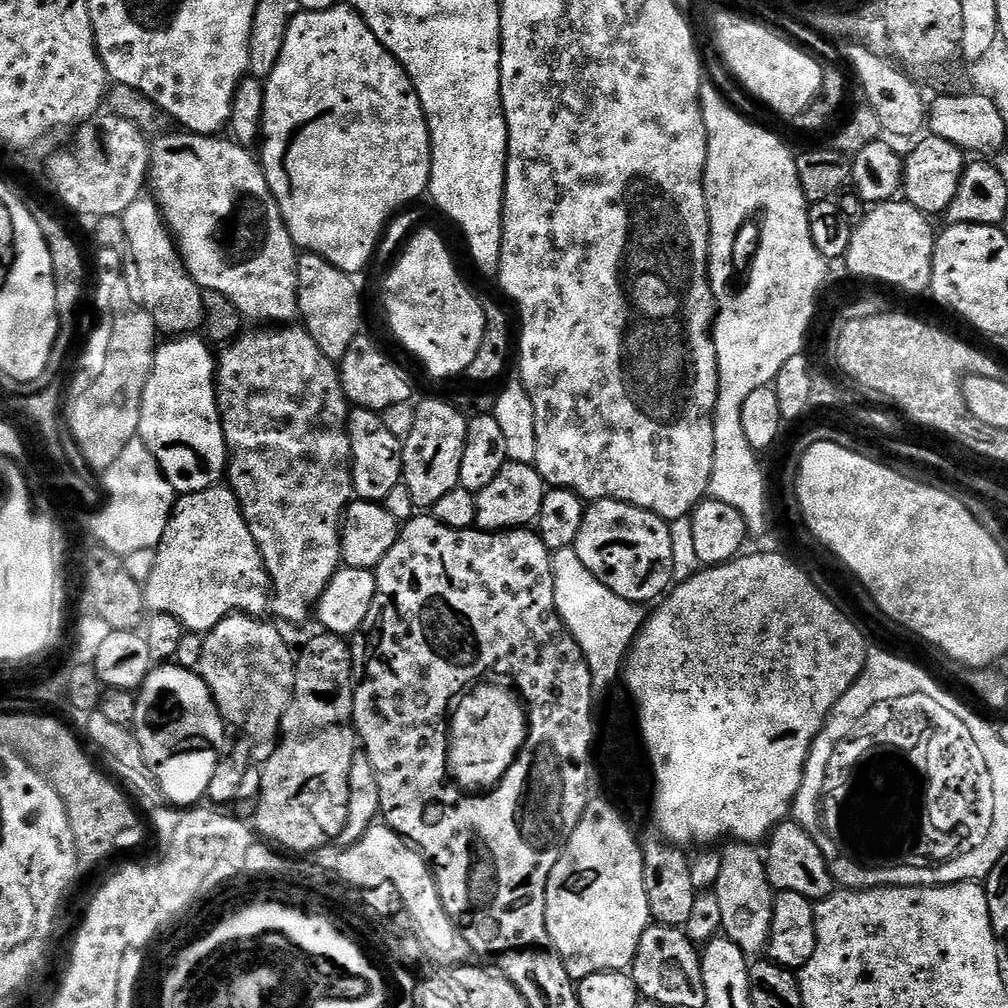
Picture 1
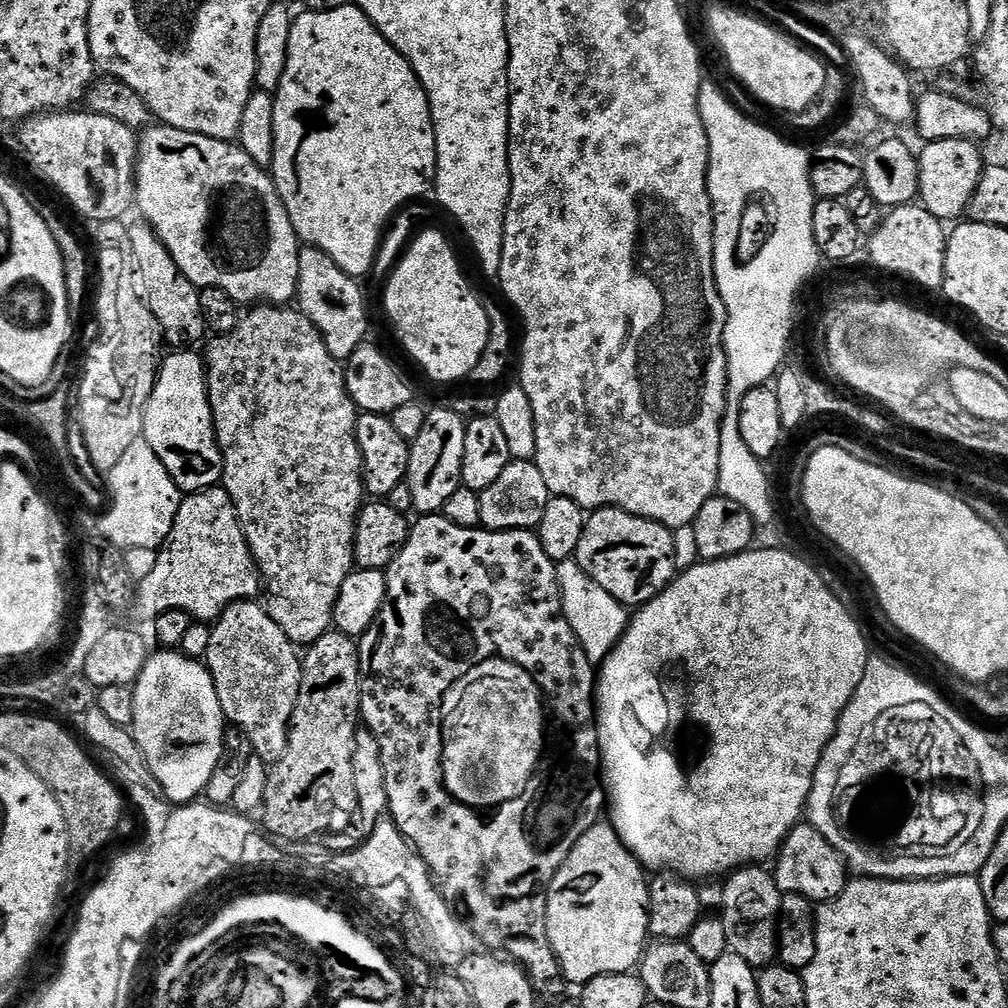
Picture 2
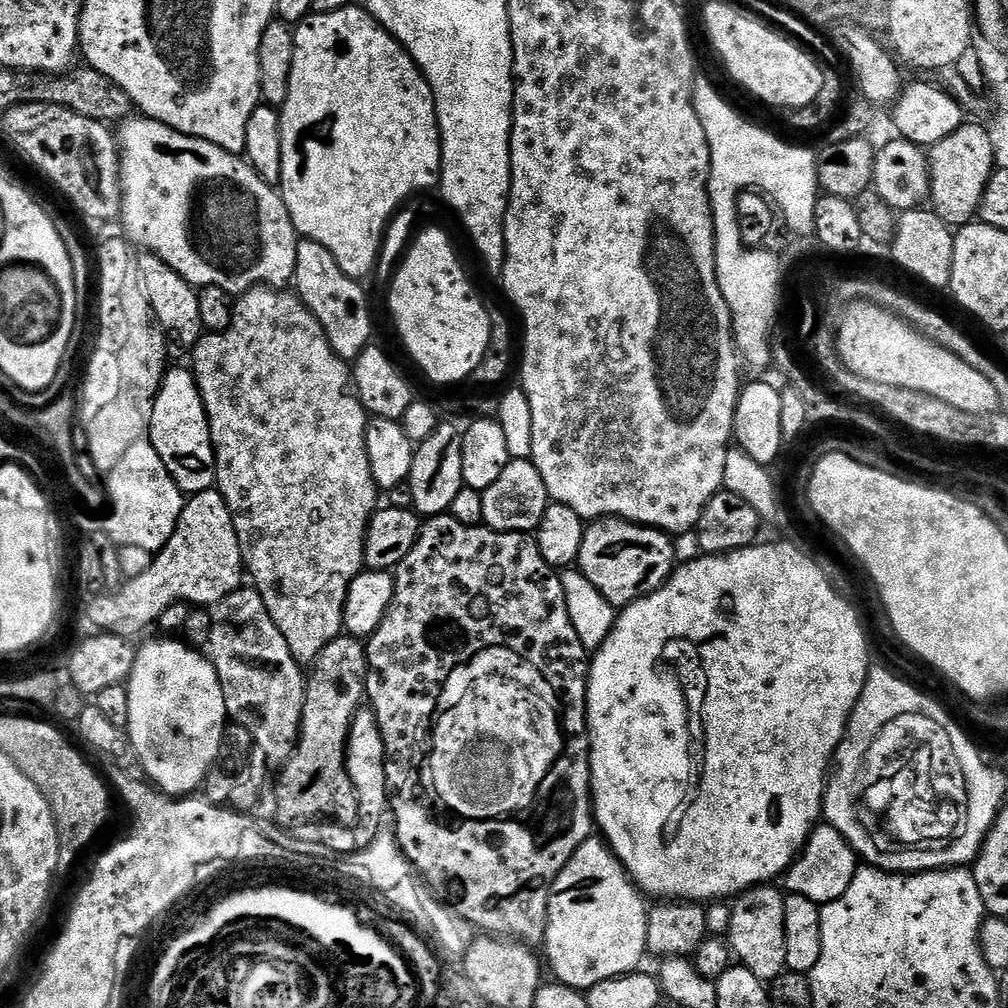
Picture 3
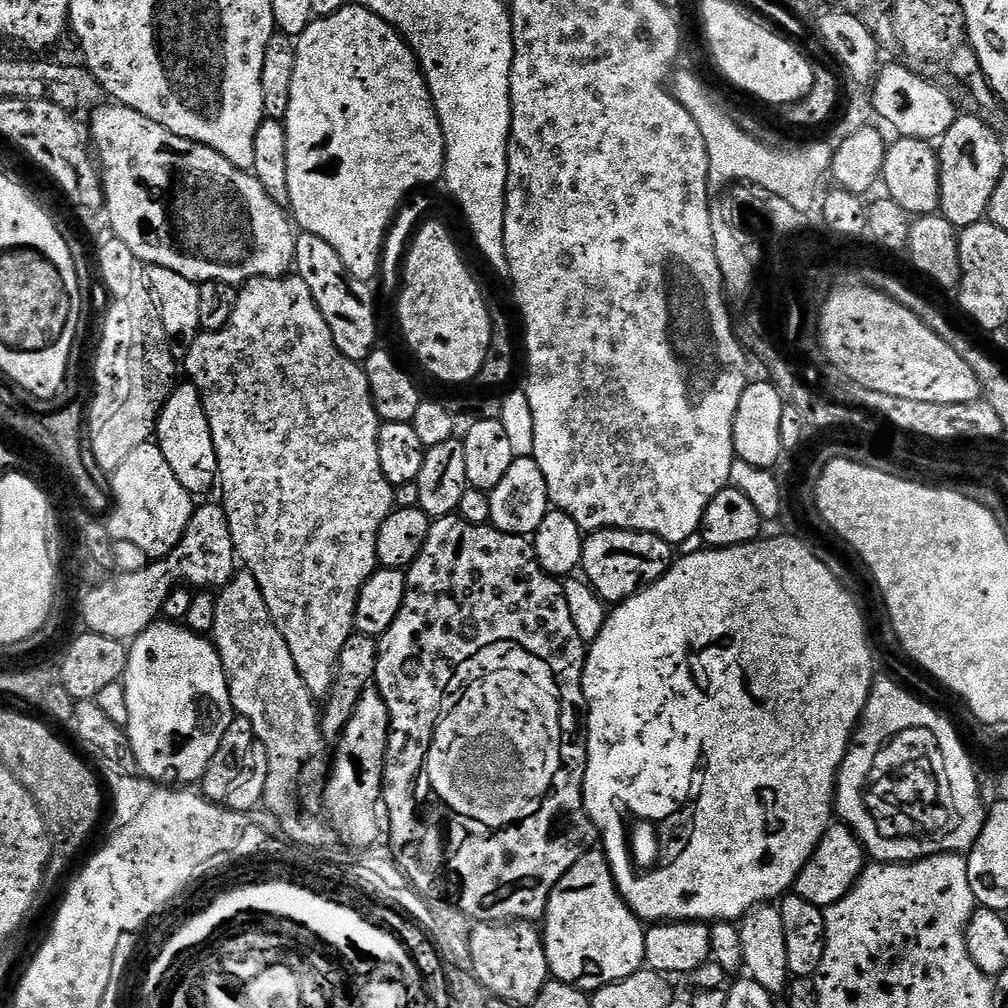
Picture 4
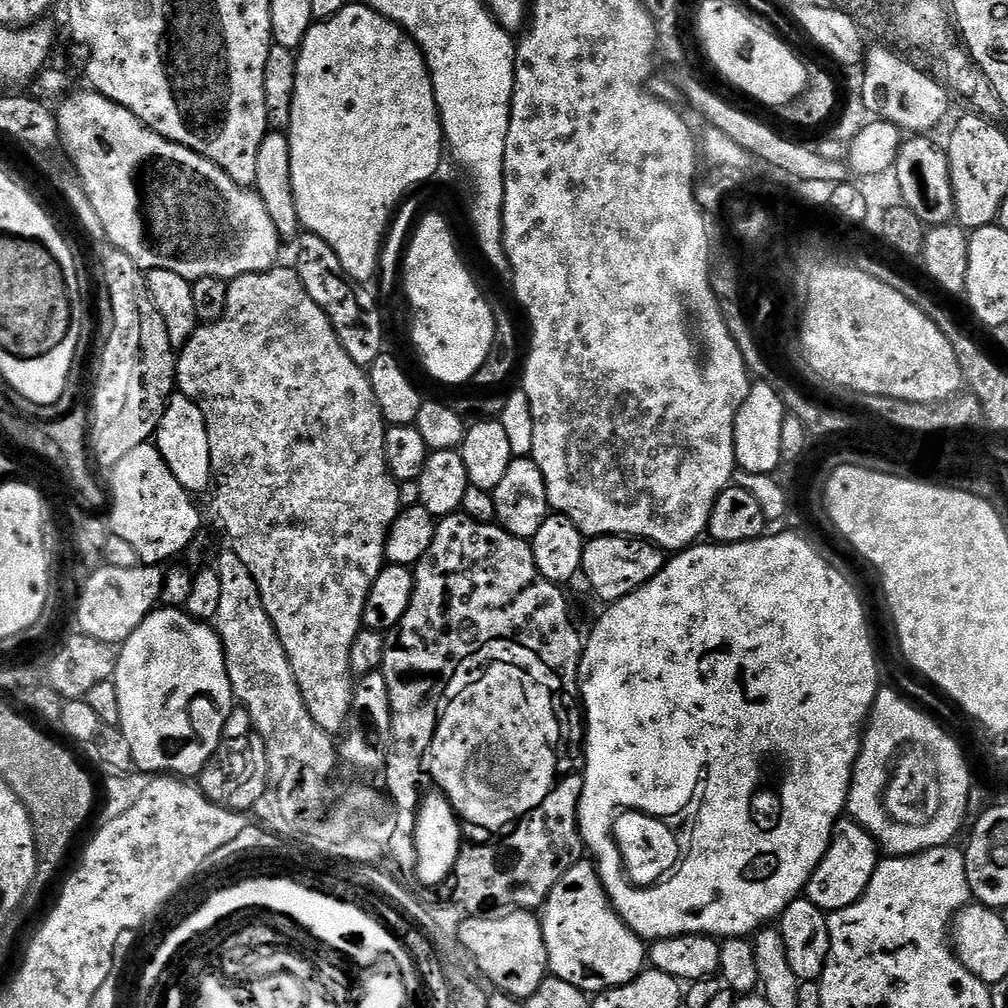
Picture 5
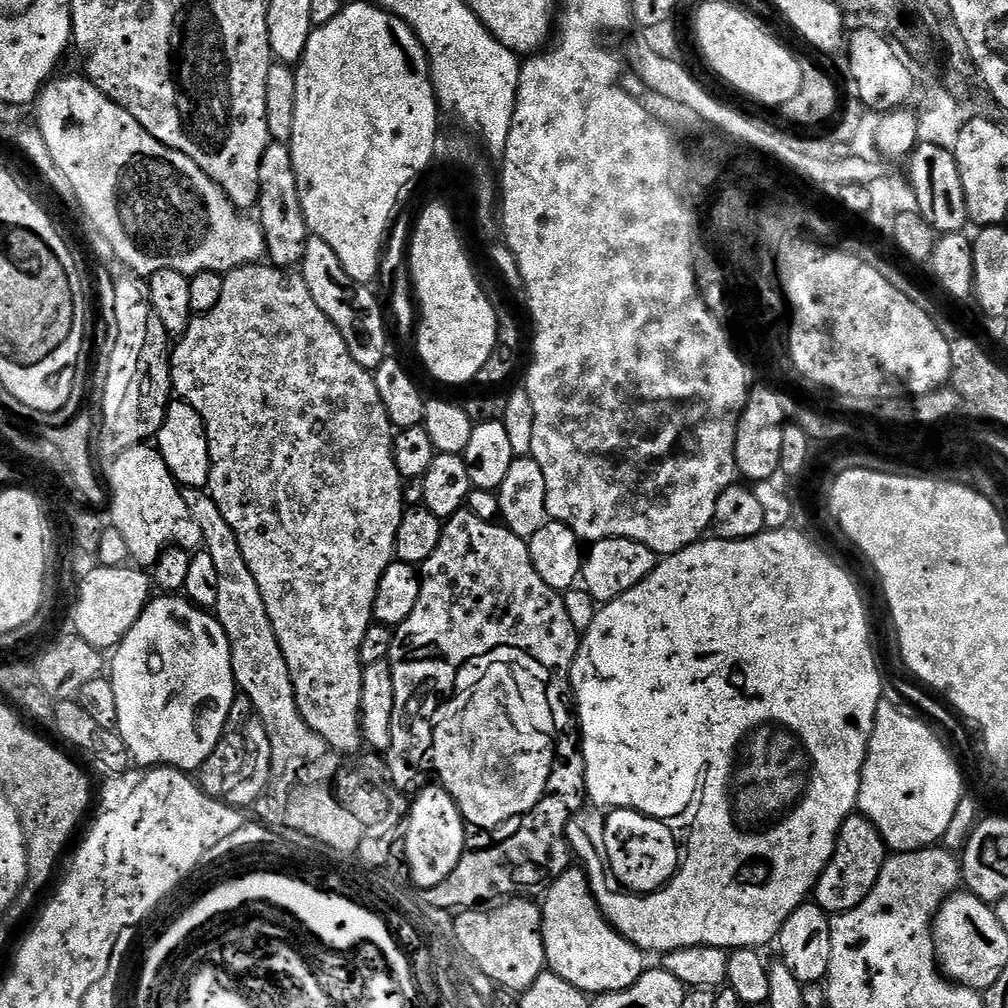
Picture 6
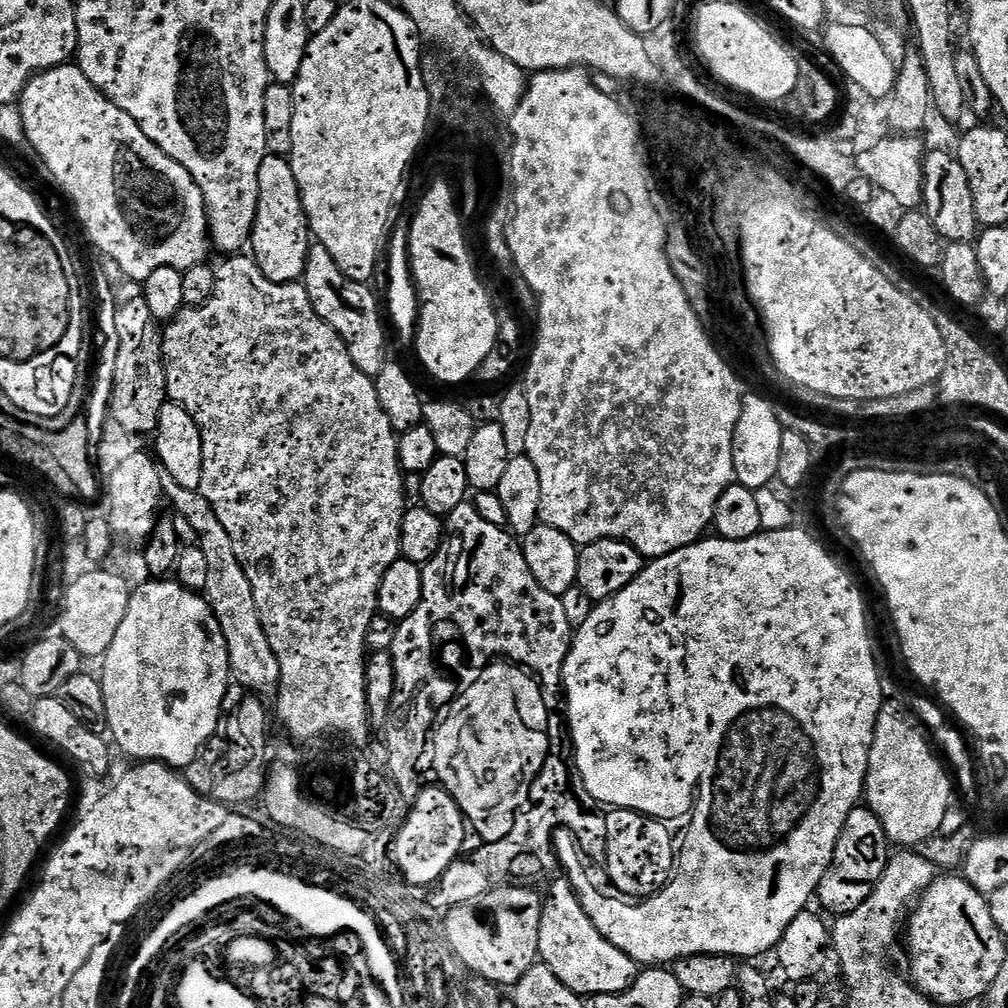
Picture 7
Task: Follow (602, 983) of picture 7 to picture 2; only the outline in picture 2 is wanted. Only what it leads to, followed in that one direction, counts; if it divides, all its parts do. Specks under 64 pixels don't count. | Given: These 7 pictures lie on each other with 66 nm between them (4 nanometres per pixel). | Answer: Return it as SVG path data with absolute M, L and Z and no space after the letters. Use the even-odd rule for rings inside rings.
M597 822L578 838L574 850L562 862L548 887L546 926L550 946L560 963L560 972L569 985L583 986L599 976L619 972L631 973L639 965L649 943L648 893L649 881L644 881L645 869L608 822Z

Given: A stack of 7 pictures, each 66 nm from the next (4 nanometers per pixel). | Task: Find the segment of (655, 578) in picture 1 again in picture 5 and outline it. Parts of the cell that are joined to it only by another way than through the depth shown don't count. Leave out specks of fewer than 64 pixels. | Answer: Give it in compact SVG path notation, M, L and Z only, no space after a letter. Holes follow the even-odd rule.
M598 536L584 545L582 576L588 579L597 601L603 602L607 596L621 600L653 580L664 569L665 563L664 549L648 540L637 540L634 536Z

